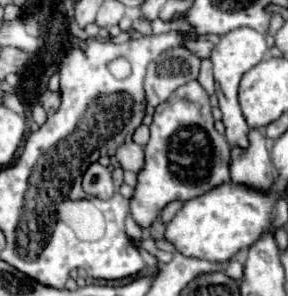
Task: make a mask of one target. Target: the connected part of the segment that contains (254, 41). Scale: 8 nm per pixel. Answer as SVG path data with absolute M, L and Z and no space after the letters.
M235 28L231 32L227 32L225 36L221 36L219 44L213 48L211 52L211 64L213 64L213 76L215 76L215 88L217 88L217 98L219 98L219 108L223 112L223 124L227 128L225 136L229 146L247 146L247 122L241 114L239 108L239 100L237 100L237 88L239 82L243 78L243 74L253 68L255 64L259 64L263 58L267 56L267 44L265 44L265 36L255 32L253 28Z

